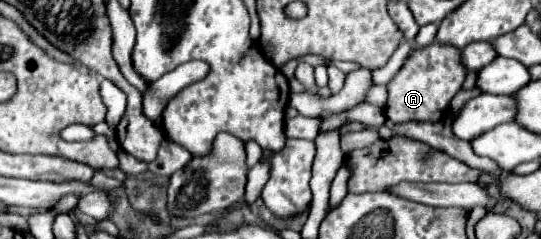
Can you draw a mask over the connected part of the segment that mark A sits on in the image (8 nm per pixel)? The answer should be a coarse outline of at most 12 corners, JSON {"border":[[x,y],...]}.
{"border":[[413,48],[385,116],[441,120],[461,90],[459,48]]}

